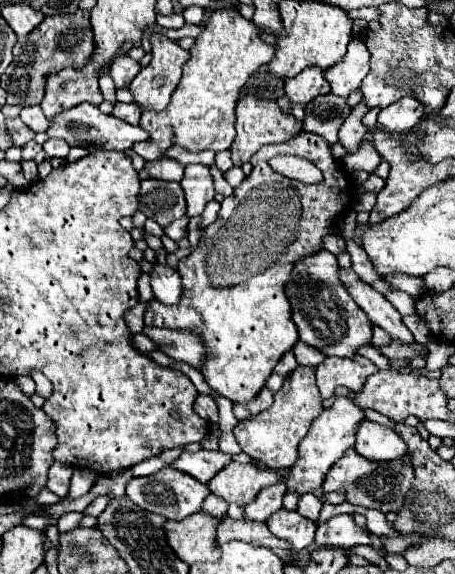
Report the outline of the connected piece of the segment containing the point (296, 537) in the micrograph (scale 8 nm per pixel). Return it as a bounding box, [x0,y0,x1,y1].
[267,509,317,551]

